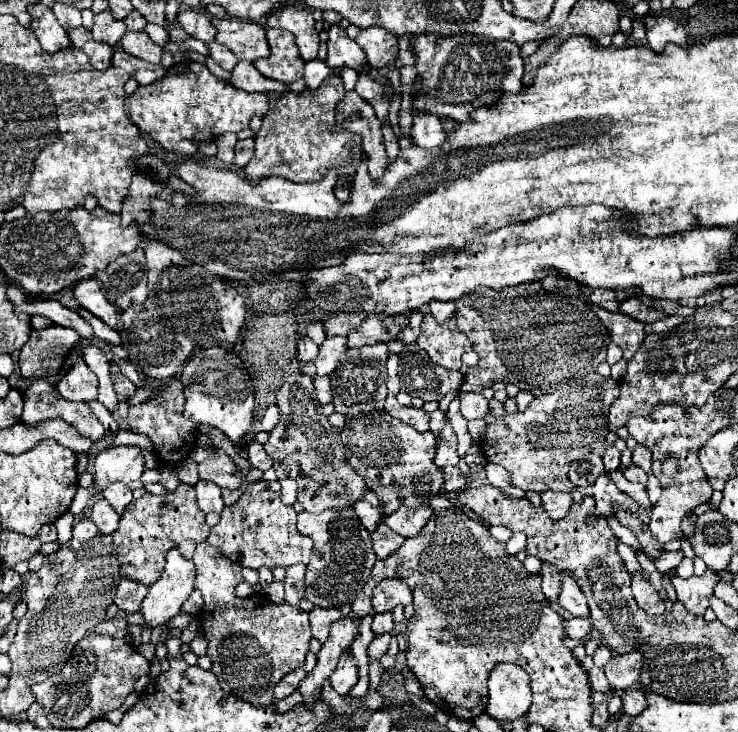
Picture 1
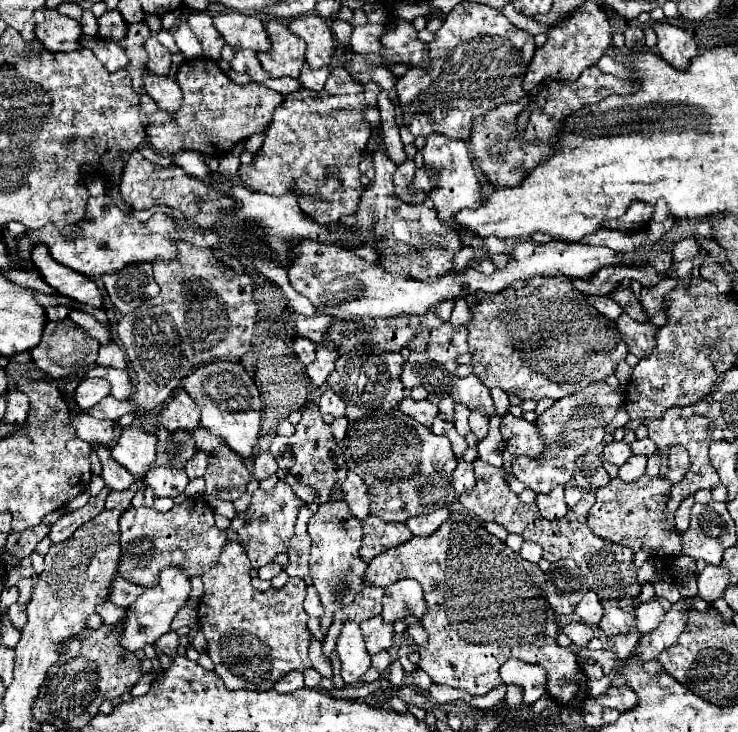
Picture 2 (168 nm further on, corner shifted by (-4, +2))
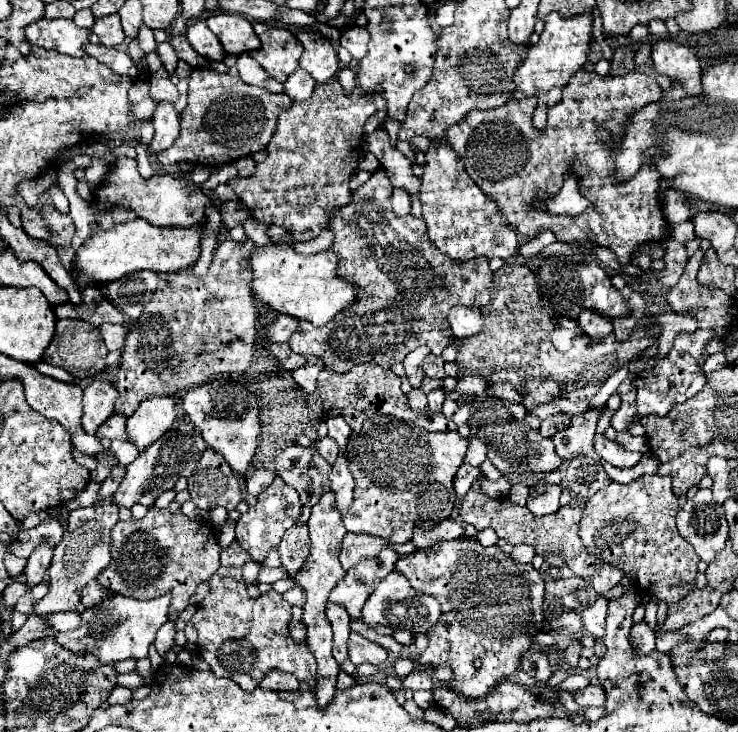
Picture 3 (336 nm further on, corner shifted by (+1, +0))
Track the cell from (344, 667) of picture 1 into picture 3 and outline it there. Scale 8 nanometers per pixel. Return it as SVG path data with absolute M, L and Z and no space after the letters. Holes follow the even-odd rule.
M327 603L327 619L333 625L333 657L335 661L341 665L349 659L347 655L347 639L349 639L349 615L345 611L343 605L335 605L335 603Z

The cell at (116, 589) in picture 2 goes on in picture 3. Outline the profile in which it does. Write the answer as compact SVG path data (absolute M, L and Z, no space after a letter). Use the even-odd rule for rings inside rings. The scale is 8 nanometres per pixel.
M91 581L87 587L81 589L81 603L85 607L95 607L95 605L99 605L101 601L105 601L109 597L113 597L113 591L111 589L105 589L97 581Z

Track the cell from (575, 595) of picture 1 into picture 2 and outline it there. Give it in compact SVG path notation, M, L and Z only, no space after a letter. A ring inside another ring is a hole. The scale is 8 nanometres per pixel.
M586 591L582 595L582 601L578 603L578 609L574 611L586 625L598 625L602 615L604 615L604 607L598 599L598 595L594 591Z

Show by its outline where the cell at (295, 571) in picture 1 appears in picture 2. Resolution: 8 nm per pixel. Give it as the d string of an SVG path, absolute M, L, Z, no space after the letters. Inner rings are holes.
M303 505L297 515L296 527L294 527L294 537L288 543L288 565L286 573L290 577L306 577L308 575L308 557L310 557L310 535L306 531L306 525L313 513L307 505Z

